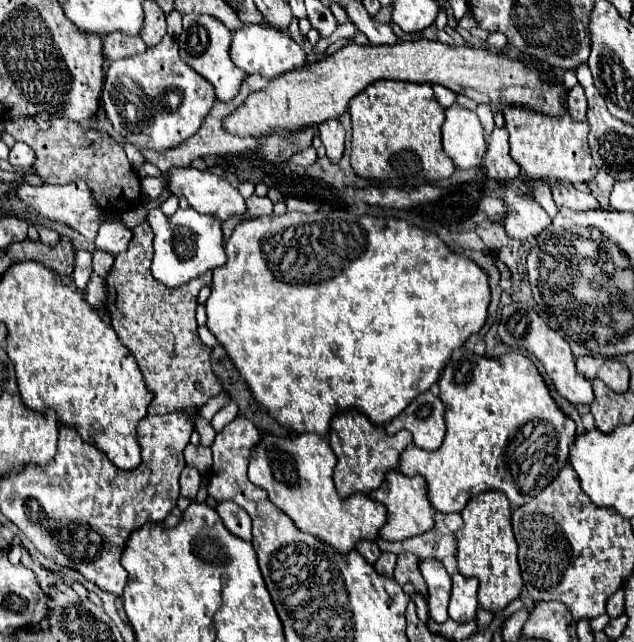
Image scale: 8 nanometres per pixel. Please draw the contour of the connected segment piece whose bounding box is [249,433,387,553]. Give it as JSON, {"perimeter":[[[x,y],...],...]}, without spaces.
{"perimeter":[[[263,433],[251,453],[249,479],[265,489],[269,499],[285,511],[301,531],[333,545],[339,553],[349,553],[359,539],[375,541],[379,537],[379,529],[387,519],[387,509],[365,493],[339,497],[333,483],[335,463],[337,457],[325,437],[315,437],[313,433],[289,437]]]}

